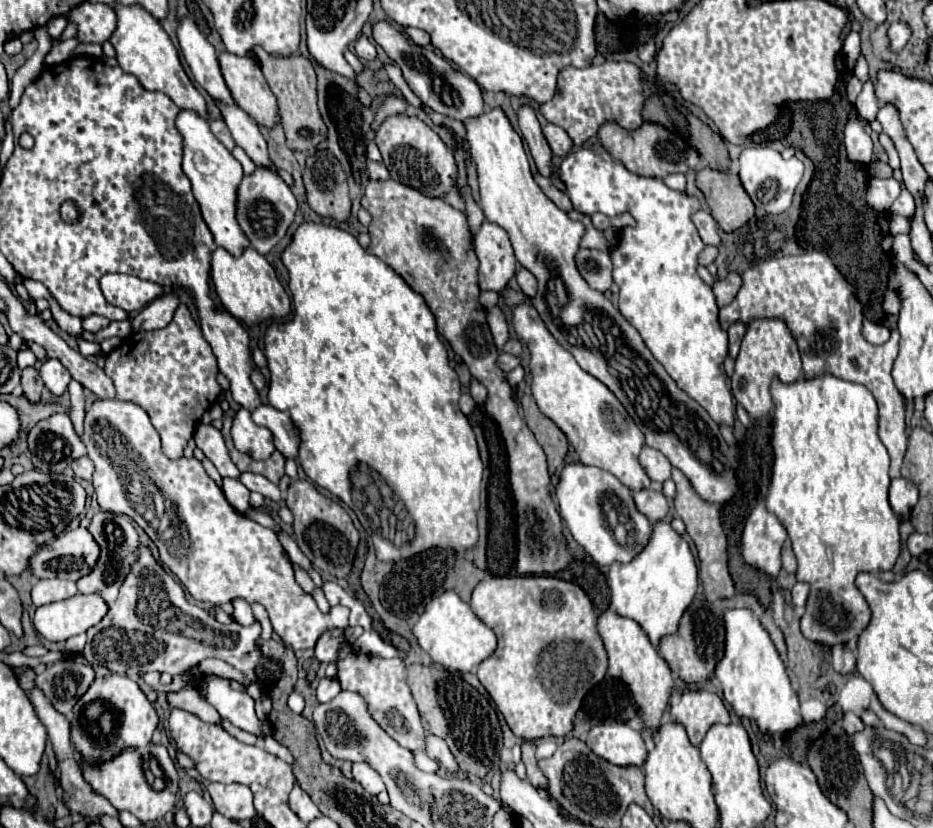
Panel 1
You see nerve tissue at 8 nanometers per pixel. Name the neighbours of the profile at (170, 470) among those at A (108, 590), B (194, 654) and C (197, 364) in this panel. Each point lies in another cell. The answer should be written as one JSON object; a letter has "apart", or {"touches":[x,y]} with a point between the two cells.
{"A":{"touches":[115,513]},"B":{"touches":[178,582]},"C":{"touches":[153,427]}}

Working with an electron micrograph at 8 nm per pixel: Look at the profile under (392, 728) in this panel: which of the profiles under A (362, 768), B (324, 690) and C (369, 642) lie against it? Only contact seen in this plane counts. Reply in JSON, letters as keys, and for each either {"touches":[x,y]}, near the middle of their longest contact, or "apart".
{"A":"apart","B":{"touches":[338,683]},"C":{"touches":[372,655]}}

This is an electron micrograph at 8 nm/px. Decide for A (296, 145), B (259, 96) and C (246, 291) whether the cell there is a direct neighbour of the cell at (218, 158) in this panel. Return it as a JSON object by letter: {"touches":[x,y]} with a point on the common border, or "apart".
{"A":"apart","B":"apart","C":{"touches":[230,253]}}

